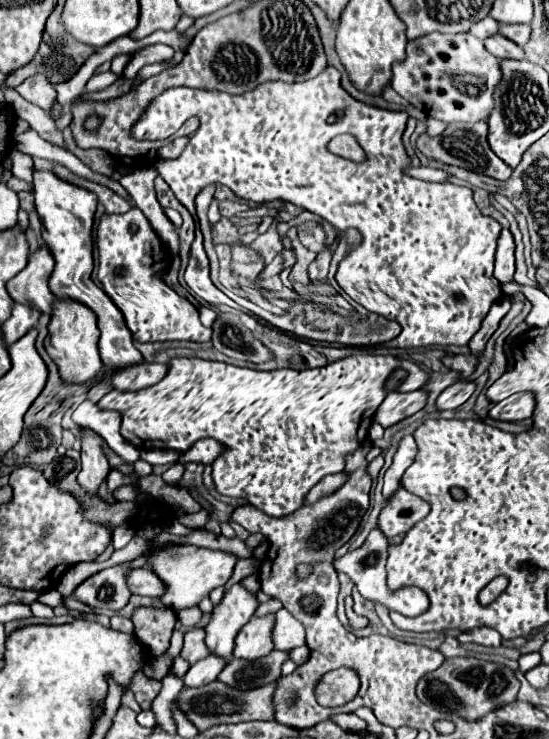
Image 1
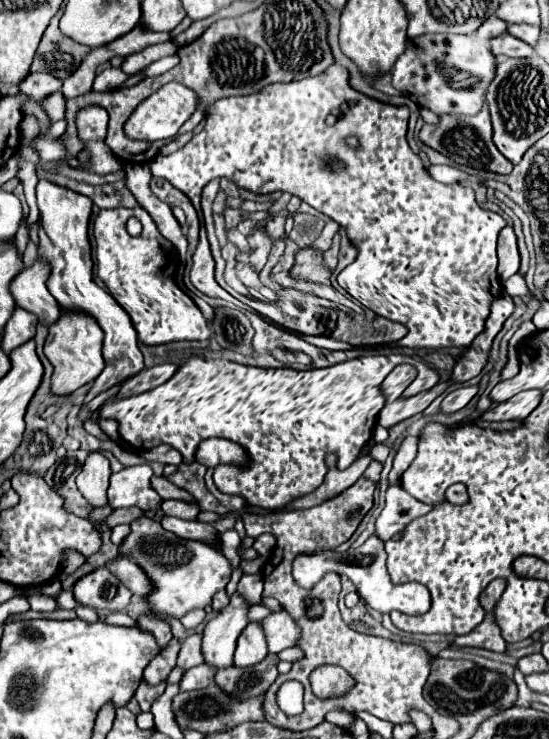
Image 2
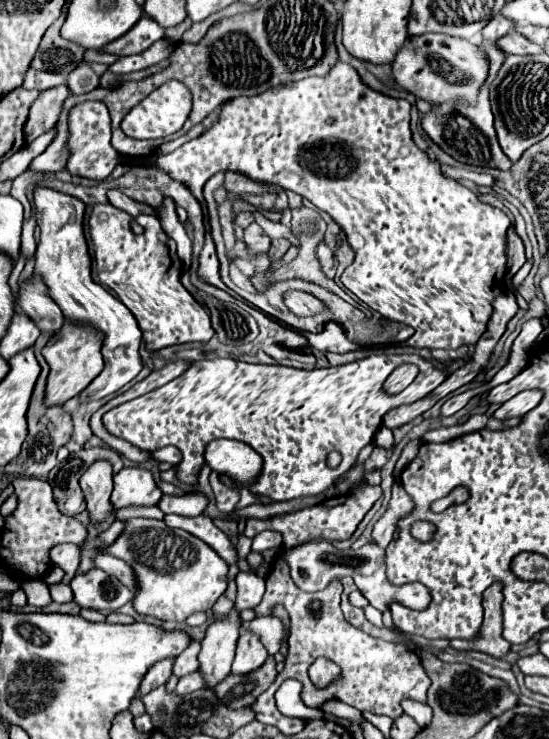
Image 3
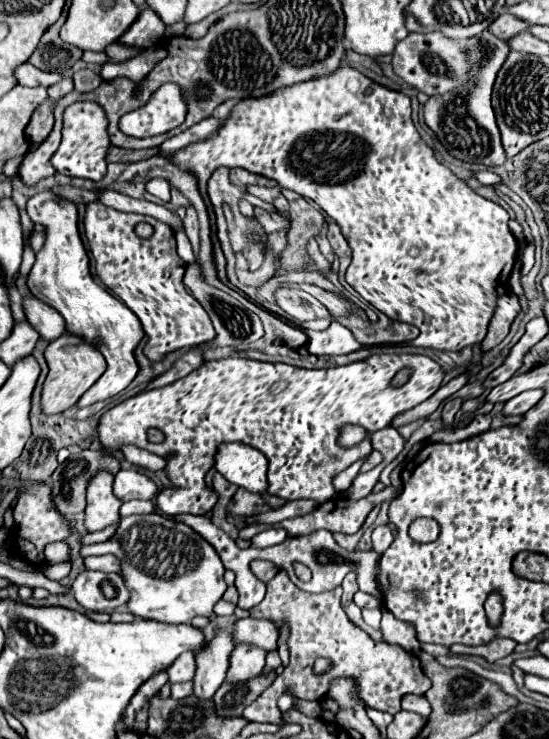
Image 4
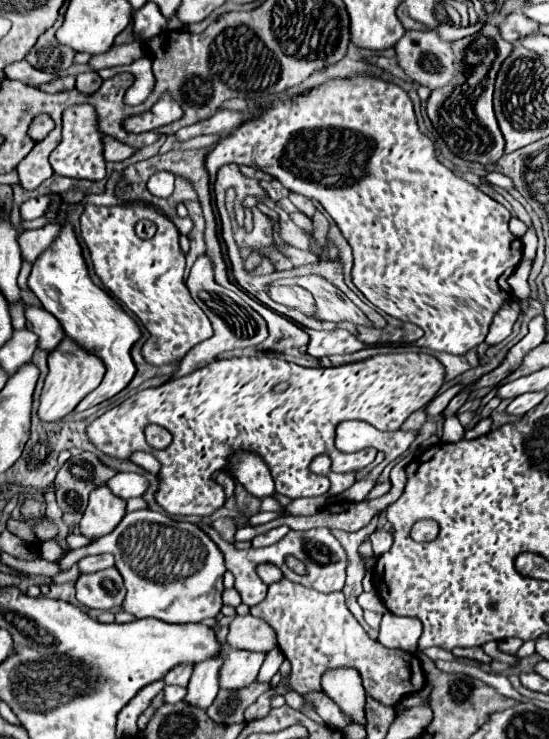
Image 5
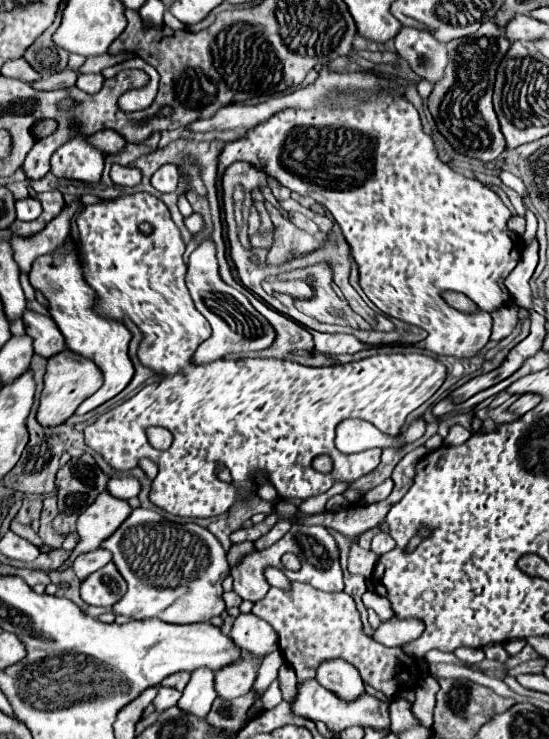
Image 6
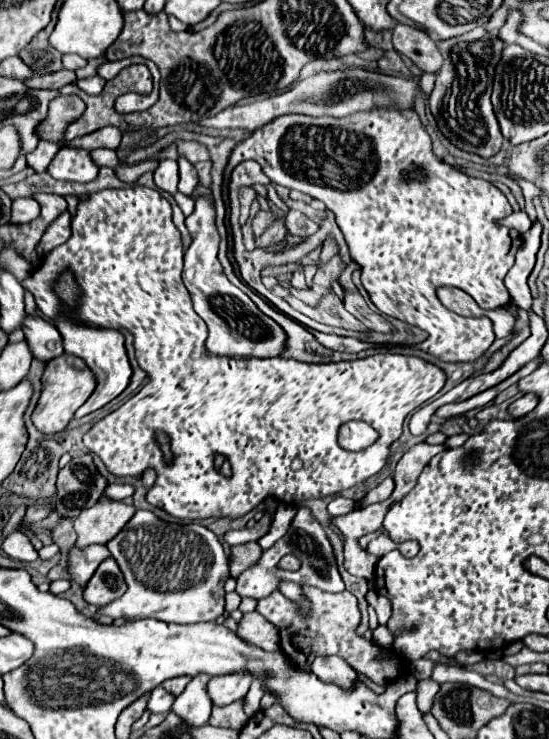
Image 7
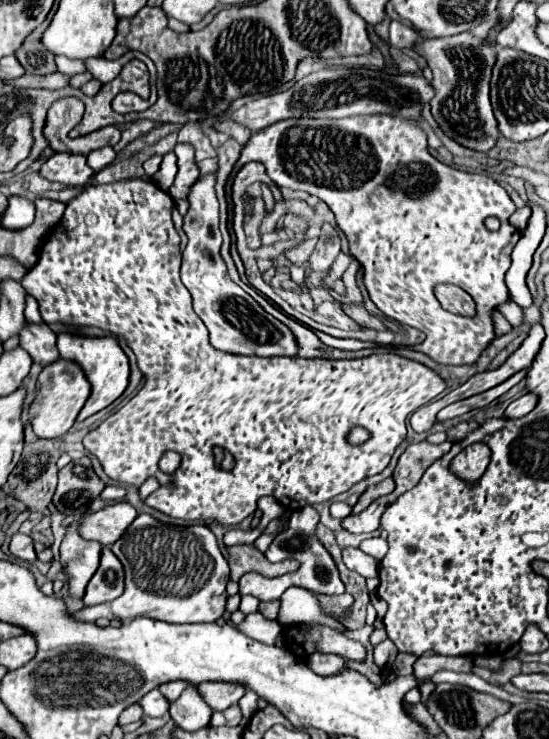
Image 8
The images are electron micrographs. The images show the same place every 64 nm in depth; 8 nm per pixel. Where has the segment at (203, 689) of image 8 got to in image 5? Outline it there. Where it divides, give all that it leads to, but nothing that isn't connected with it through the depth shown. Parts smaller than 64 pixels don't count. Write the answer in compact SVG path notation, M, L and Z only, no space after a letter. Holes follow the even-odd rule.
M232 650L222 664L218 684L222 690L242 690L248 688L258 676L264 662L264 654L248 650Z

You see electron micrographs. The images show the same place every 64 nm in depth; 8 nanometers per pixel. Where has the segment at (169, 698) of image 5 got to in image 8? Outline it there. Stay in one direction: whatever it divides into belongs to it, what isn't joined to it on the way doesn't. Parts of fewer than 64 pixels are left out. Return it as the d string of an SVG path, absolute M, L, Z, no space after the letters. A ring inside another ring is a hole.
M152 690L148 692L140 702L138 702L144 710L144 716L150 716L150 718L160 718L164 712L168 712L168 702L166 698L158 692L158 690Z

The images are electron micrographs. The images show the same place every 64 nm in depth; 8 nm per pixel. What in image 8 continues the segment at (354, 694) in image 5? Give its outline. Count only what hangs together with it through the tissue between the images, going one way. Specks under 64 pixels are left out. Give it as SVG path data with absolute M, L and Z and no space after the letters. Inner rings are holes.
M312 652L308 656L308 666L322 674L322 676L332 676L336 674L340 668L344 668L344 660L336 654L320 654L320 652Z

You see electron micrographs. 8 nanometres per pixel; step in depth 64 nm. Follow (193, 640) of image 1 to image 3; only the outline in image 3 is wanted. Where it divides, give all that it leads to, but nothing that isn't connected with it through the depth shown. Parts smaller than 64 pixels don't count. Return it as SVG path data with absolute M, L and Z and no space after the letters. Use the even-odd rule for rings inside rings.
M192 642L176 660L174 660L174 676L182 678L182 676L188 676L190 672L196 672L198 670L198 656L200 652L200 642Z

